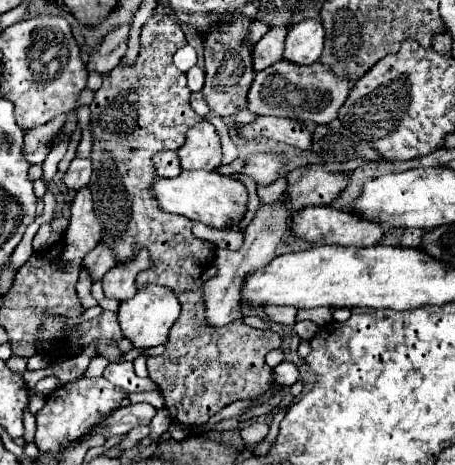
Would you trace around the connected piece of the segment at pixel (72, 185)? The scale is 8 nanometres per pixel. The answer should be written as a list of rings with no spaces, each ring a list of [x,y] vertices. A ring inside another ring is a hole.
[[[75,157],[69,165],[69,169],[65,171],[63,175],[63,183],[69,187],[69,189],[81,189],[89,183],[91,179],[91,173],[93,173],[93,163],[91,159],[81,159],[81,157]]]

